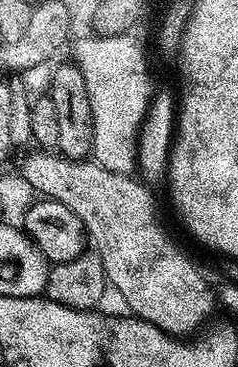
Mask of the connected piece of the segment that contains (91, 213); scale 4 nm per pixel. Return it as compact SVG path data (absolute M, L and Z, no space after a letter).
M55 153L55 169L53 173L47 173L47 185L39 190L38 194L40 196L46 197L48 199L56 199L58 203L63 203L69 209L73 209L73 213L77 213L77 217L83 223L83 229L87 232L87 237L90 246L93 250L99 254L101 261L105 265L105 273L107 274L108 284L116 291L121 298L127 302L126 310L130 314L134 315L136 319L144 319L149 321L153 325L157 325L161 330L170 332L171 335L176 337L188 336L194 327L199 326L207 317L207 314L211 311L211 306L216 306L217 299L207 288L207 279L202 275L201 272L195 268L195 263L191 259L187 259L187 255L179 247L174 247L171 244L171 239L169 236L163 232L163 227L159 224L159 219L155 216L155 199L152 192L149 190L146 183L140 181L138 178L132 177L130 175L122 175L121 173L109 173L109 169L102 162L91 163L92 161L84 161L81 159L65 159L62 155Z

